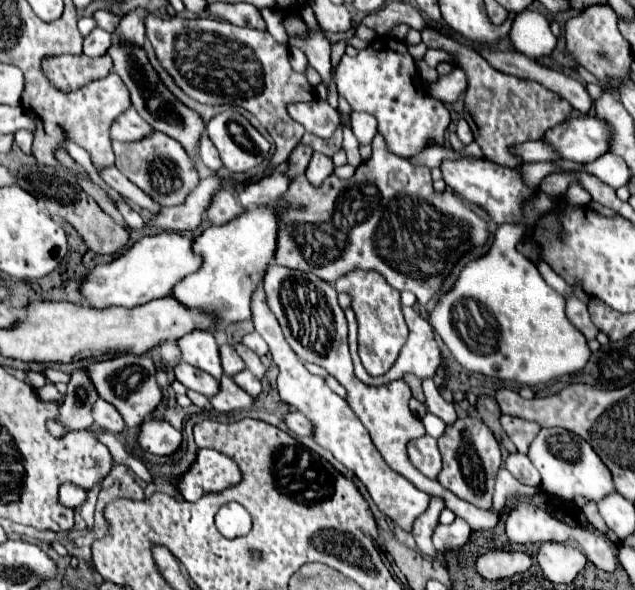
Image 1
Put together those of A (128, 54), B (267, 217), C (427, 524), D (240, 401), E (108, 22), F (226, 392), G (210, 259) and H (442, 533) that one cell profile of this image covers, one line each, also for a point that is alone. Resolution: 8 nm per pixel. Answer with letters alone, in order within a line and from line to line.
A
B G
C
D F
E
H

